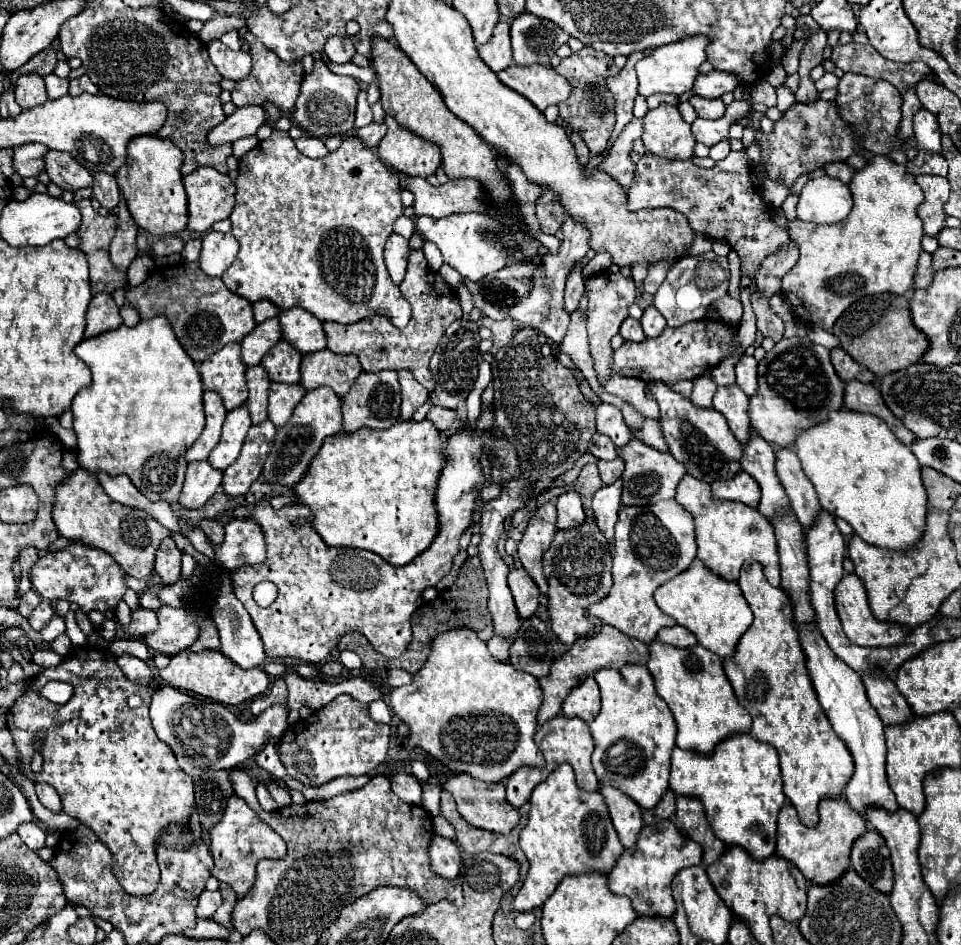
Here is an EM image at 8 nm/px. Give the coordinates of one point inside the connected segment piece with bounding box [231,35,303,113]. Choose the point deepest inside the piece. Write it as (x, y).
(270, 79)

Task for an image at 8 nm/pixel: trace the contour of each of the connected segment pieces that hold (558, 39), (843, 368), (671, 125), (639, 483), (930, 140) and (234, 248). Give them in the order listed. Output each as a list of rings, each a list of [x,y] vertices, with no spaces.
[[[523,13],[511,21],[513,61],[517,65],[549,65],[551,55],[569,41],[569,33],[555,23],[533,13]]]
[[[843,347],[831,349],[831,363],[843,381],[849,381],[849,379],[859,379],[863,383],[875,381],[875,375],[867,371],[867,367],[861,367],[853,357],[849,357]]]
[[[661,103],[657,109],[651,109],[645,117],[643,117],[643,143],[645,149],[651,151],[657,157],[665,157],[665,159],[691,159],[693,157],[693,149],[695,149],[695,135],[691,133],[691,125],[681,117],[679,109],[675,105],[667,105]]]
[[[631,439],[623,449],[617,451],[625,461],[623,471],[623,505],[653,505],[661,499],[675,497],[675,487],[685,475],[685,467],[673,459],[671,453],[649,447],[639,439]]]
[[[921,107],[913,115],[913,129],[917,139],[917,149],[927,149],[933,153],[941,151],[941,131],[939,131],[937,119],[927,109]]]
[[[209,231],[203,237],[199,265],[209,277],[221,277],[223,271],[235,261],[237,253],[239,253],[239,243],[237,239],[233,239],[231,233]]]

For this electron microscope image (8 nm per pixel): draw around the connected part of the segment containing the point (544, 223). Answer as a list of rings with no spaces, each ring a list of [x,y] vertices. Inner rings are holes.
[[[543,191],[543,195],[537,199],[535,207],[537,207],[537,219],[541,223],[541,231],[555,233],[565,219],[565,211],[561,211],[557,207],[557,199],[553,199],[553,193]]]

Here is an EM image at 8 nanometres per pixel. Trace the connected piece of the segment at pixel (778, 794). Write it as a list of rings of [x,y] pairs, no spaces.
[[[747,731],[717,743],[709,759],[707,755],[675,746],[671,755],[669,787],[675,795],[695,795],[703,801],[707,821],[723,843],[739,845],[755,859],[767,859],[775,853],[777,813],[787,797],[783,793],[779,755],[773,745],[753,739]]]

